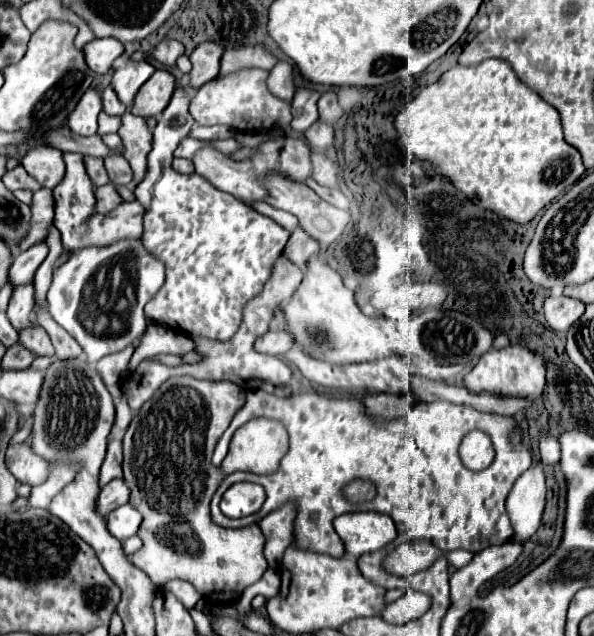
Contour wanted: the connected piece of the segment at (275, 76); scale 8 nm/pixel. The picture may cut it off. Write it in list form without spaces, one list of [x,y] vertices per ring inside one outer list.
[[[278,61],[268,77],[268,89],[282,101],[292,101],[294,97],[294,81],[292,81],[292,65],[286,61]]]

